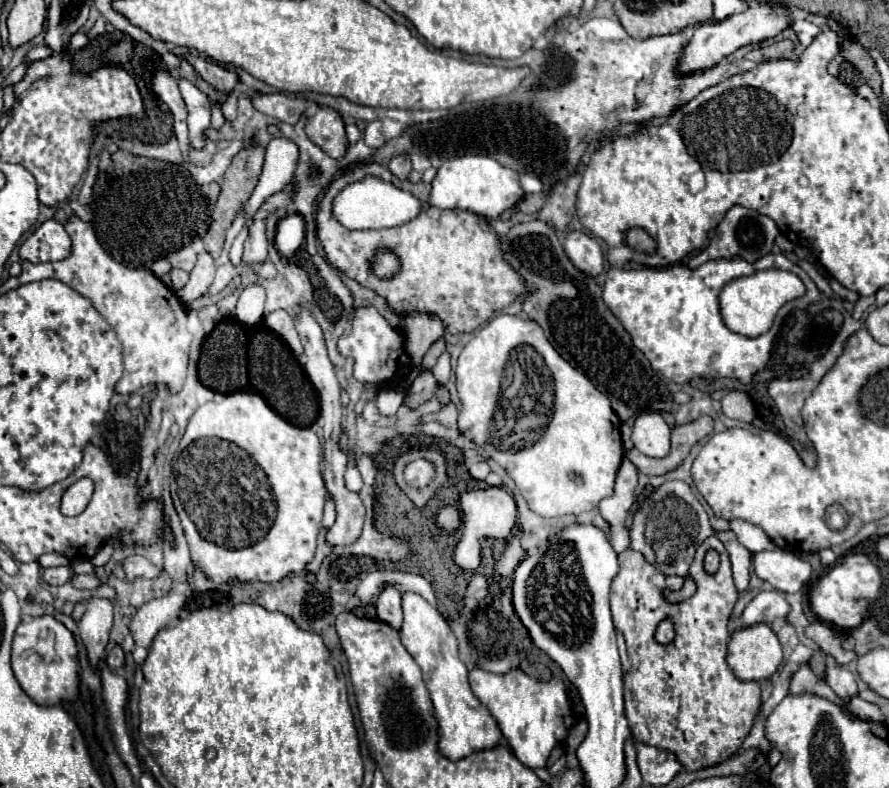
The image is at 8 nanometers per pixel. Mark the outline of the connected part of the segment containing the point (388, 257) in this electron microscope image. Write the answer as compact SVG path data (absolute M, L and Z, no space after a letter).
M376 249L376 253L372 255L372 271L382 281L396 277L400 271L398 255L392 249Z

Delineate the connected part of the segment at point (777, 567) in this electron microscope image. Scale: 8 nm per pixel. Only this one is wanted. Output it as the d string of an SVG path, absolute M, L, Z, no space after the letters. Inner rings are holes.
M784 549L754 553L754 573L782 593L800 591L806 585L810 571L806 561Z

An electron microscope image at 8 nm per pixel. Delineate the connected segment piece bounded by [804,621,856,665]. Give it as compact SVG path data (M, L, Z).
M812 621L812 623L804 629L804 633L806 633L806 637L812 639L824 653L832 655L840 665L850 663L850 661L856 657L854 651L844 651L844 649L842 649L841 637L825 623Z

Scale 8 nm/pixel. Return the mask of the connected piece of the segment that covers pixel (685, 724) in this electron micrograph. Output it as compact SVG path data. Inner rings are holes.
M708 537L694 555L694 561L688 569L688 575L696 581L696 593L682 603L668 603L662 599L664 589L680 589L684 585L684 577L670 577L660 573L654 565L650 565L642 553L634 549L626 549L618 555L620 573L612 581L610 605L612 617L618 631L622 631L630 655L632 669L624 675L624 701L626 701L626 717L632 729L632 737L644 745L654 745L660 749L672 751L686 771L696 771L710 767L712 763L722 763L740 749L744 739L748 737L754 719L760 711L762 697L760 685L756 681L740 681L732 673L726 663L726 645L728 645L728 619L738 601L738 591L732 581L732 569L728 561L728 553L720 539ZM714 549L720 555L720 567L714 575L704 571L704 555ZM664 619L672 619L674 623L674 641L668 645L660 645L654 639L656 625Z

